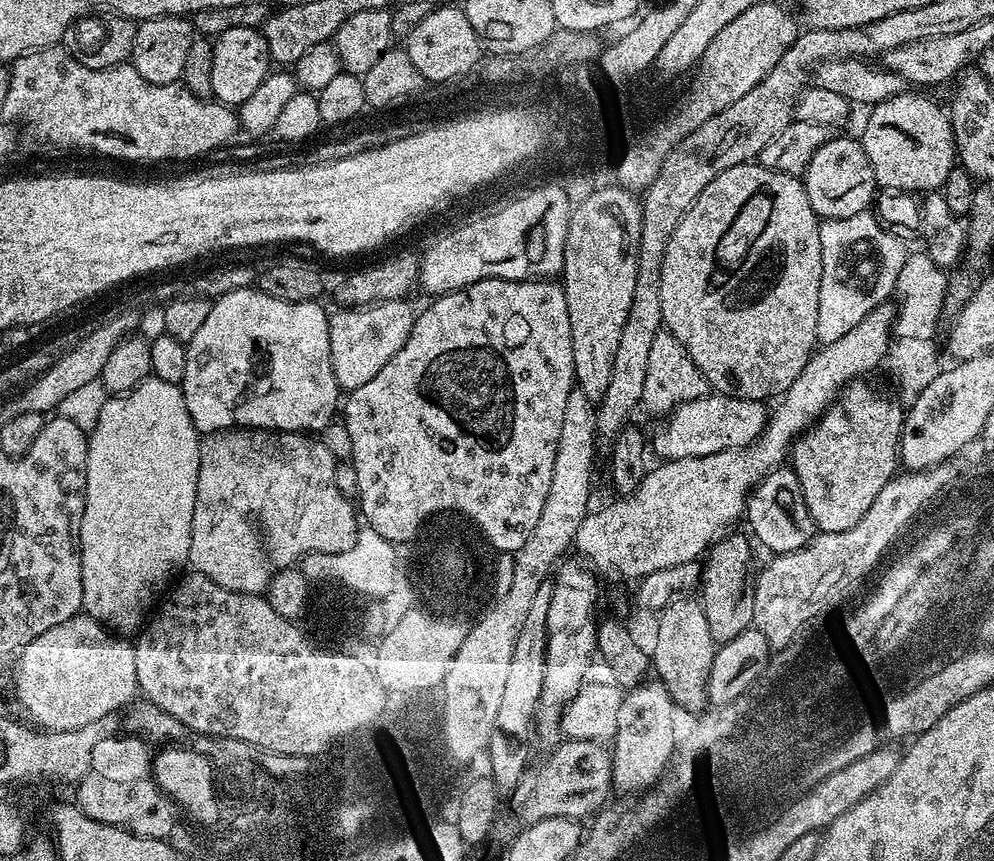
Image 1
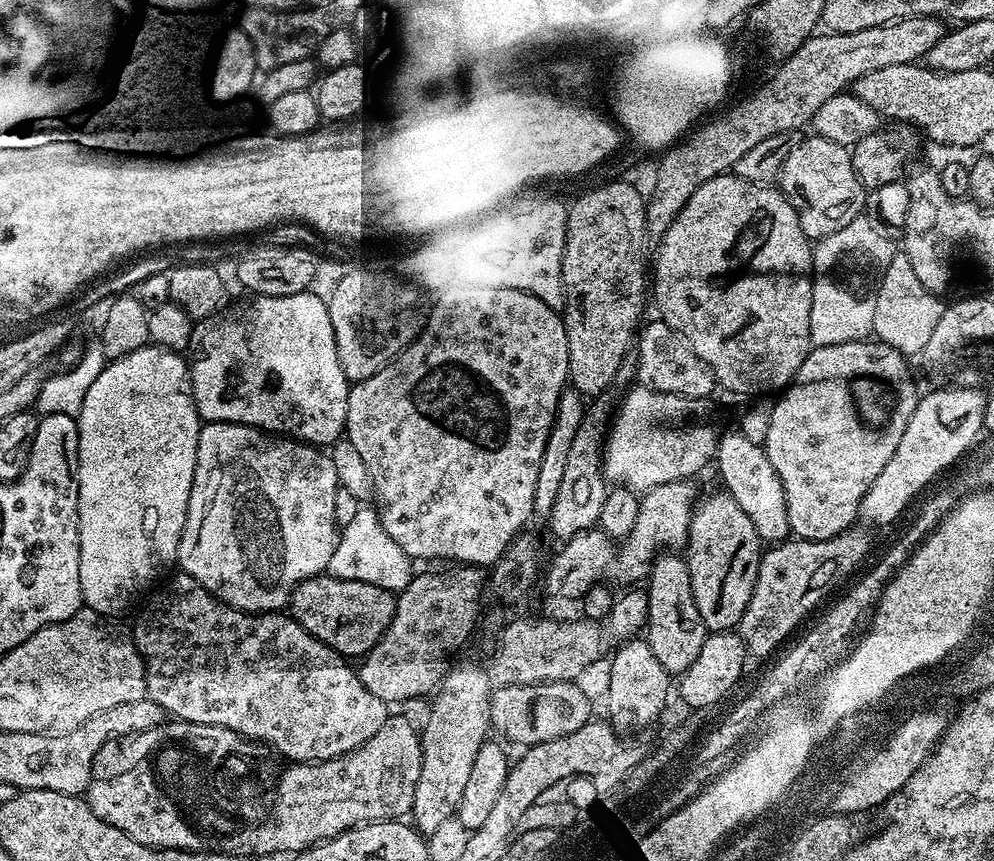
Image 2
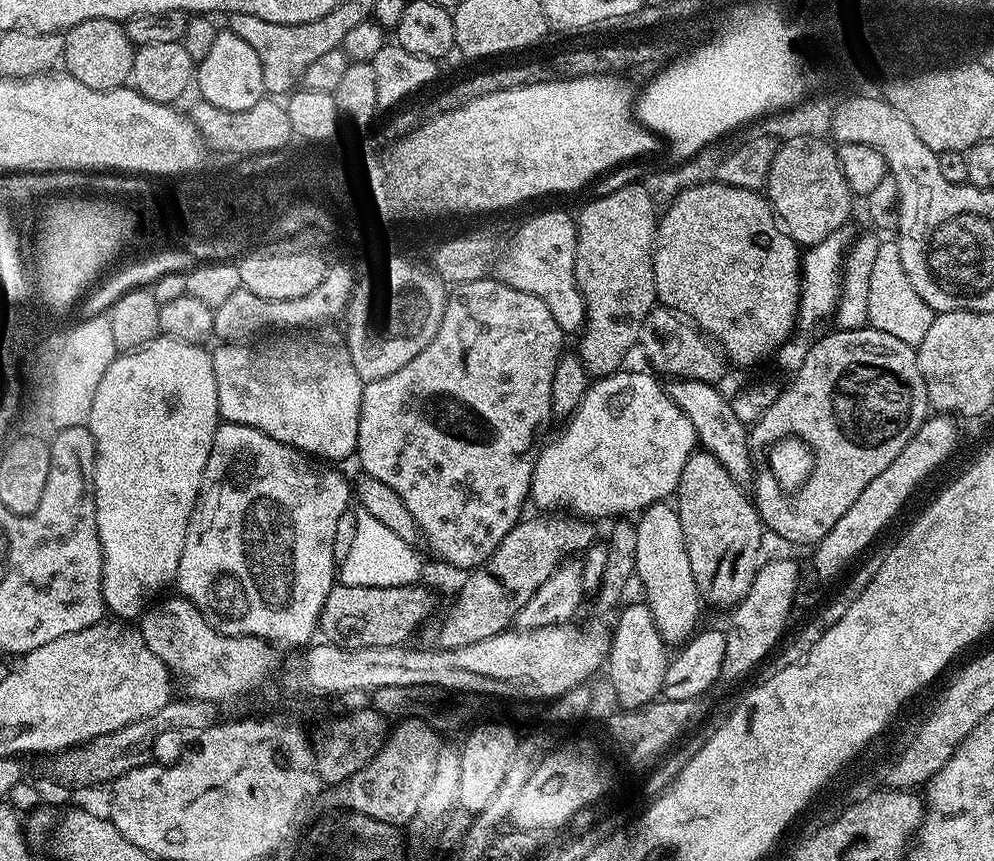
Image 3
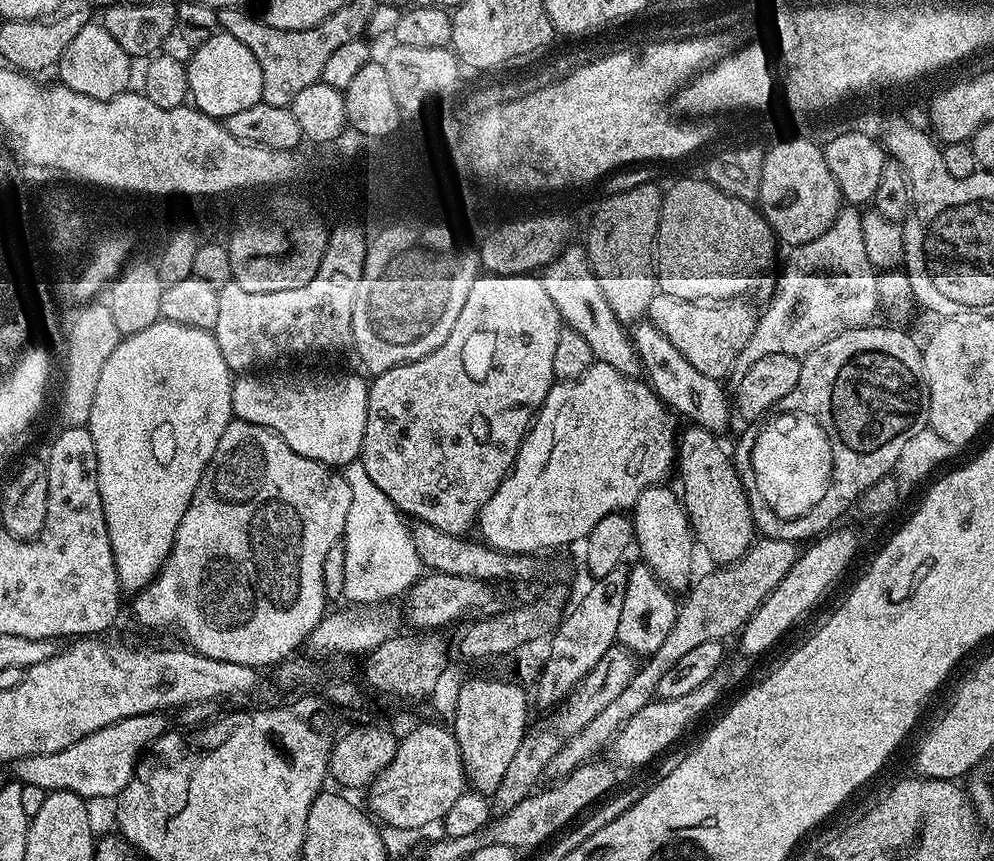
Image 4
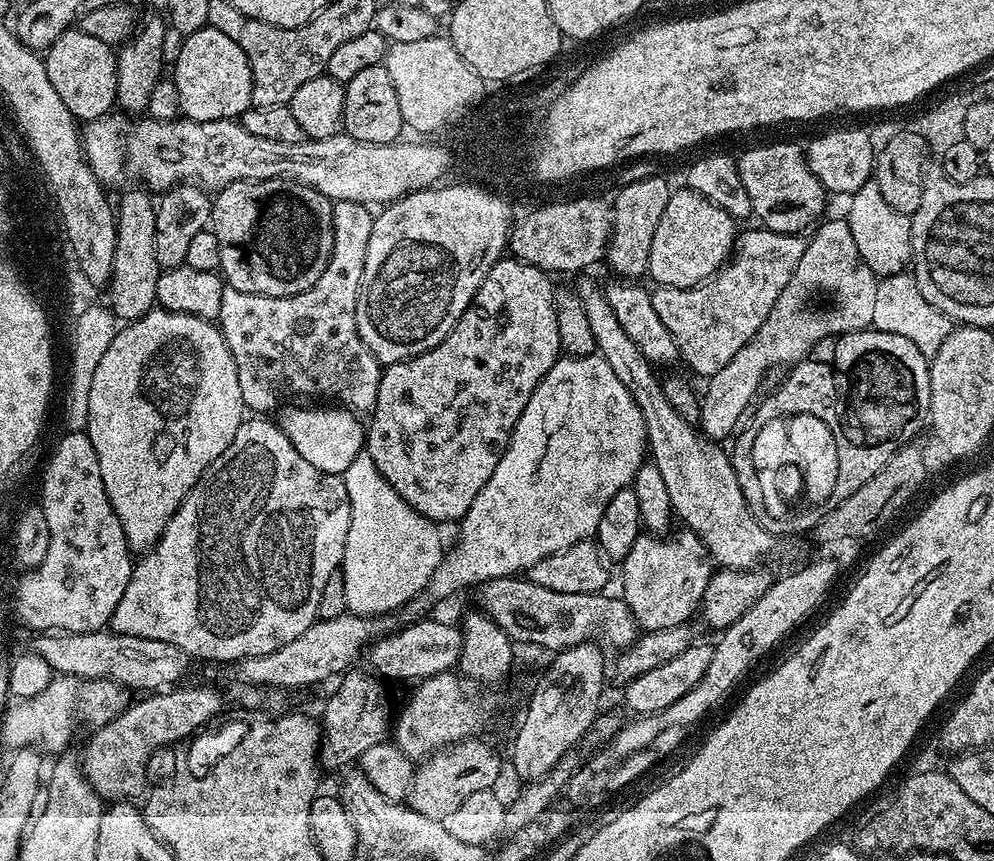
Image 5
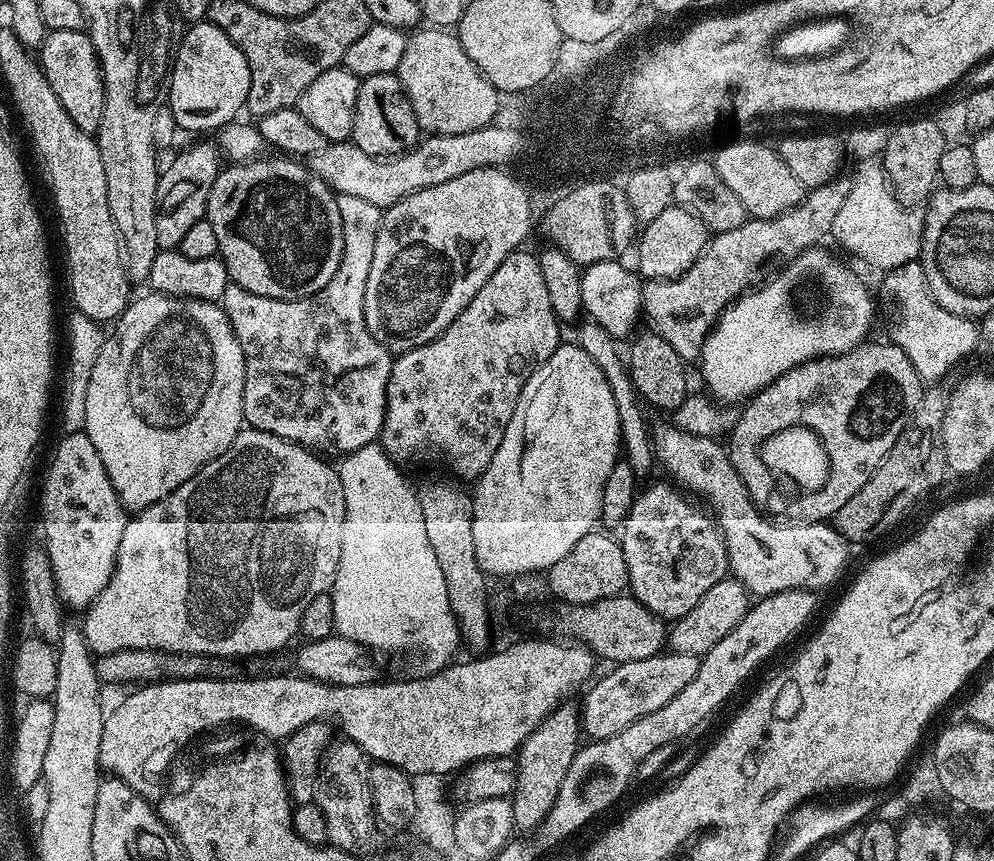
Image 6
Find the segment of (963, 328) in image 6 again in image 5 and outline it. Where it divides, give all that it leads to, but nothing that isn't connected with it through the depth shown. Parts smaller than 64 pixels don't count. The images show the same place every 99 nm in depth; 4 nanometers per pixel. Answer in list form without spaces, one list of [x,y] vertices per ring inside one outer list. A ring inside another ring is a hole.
[[[908,272],[886,276],[879,281],[873,315],[872,326],[875,331],[909,338],[929,358],[942,346],[954,327],[951,317],[938,311],[922,297],[915,275]]]

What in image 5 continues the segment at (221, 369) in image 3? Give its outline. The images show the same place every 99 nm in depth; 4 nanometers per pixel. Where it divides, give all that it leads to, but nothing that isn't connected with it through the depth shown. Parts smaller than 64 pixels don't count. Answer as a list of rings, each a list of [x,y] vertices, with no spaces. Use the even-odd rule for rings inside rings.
[[[296,406],[285,407],[279,413],[281,416],[278,416],[278,423],[280,429],[286,434],[286,438],[290,438],[294,450],[298,450],[298,454],[302,454],[302,458],[306,458],[306,462],[310,462],[310,466],[314,466],[317,470],[322,470],[326,474],[343,476],[344,471],[350,466],[350,462],[354,462],[354,458],[358,458],[362,454],[362,449],[366,444],[366,428],[363,423],[360,425],[361,417],[349,409],[339,406],[292,407]]]

